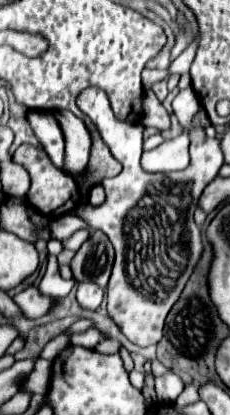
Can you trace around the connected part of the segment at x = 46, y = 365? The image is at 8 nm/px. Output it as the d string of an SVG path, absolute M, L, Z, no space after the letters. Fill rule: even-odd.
M39 360L35 362L35 372L31 372L31 376L27 378L27 384L23 384L23 390L35 392L35 394L47 394L49 382L51 382L51 362Z

